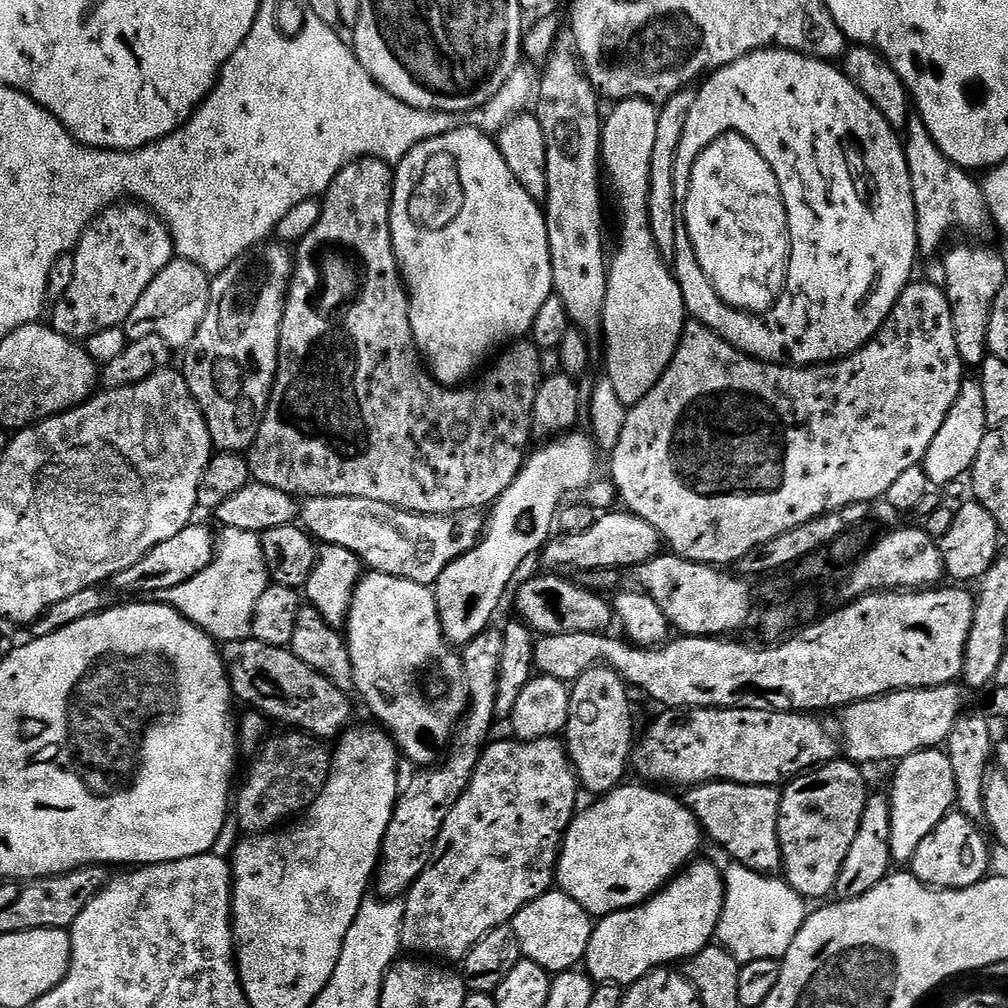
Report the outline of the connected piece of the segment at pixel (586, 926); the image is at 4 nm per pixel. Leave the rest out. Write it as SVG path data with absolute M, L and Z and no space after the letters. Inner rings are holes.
M550 890L534 898L534 902L522 906L510 927L514 934L518 934L521 957L530 962L538 962L538 966L542 966L549 974L555 974L571 972L583 961L590 946L594 920L585 908L574 902L574 898L562 891Z

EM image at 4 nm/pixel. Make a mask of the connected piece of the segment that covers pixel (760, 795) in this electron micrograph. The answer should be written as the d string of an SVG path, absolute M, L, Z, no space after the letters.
M712 780L709 784L698 784L683 793L682 799L700 823L703 835L716 844L721 844L732 855L737 864L746 866L763 876L779 873L782 868L780 839L776 833L776 819L780 816L779 787L750 786Z

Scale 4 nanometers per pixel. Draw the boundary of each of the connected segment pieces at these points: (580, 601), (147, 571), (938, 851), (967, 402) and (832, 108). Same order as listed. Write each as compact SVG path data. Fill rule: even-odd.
M543 574L528 580L516 592L515 615L523 620L533 633L540 636L554 634L586 634L604 632L614 624L611 603L603 600L599 591L584 587L583 583L563 580L560 574Z
M193 522L187 524L174 538L166 538L166 542L158 542L134 566L128 570L122 570L117 576L112 577L110 584L117 593L120 592L153 592L159 594L170 590L174 586L182 586L194 574L198 574L212 561L214 555L214 532L204 524Z
M958 810L953 811L926 838L922 838L914 858L910 862L912 875L917 876L929 888L947 890L950 888L969 888L989 875L988 844L990 840L983 831L979 832L977 821L966 818Z
M972 376L965 377L959 388L959 396L950 408L950 414L947 415L941 429L935 434L934 441L930 442L922 465L933 487L943 488L971 471L974 458L978 456L979 447L982 446L982 440L989 427L980 381Z
M765 48L759 52L751 52L749 56L742 56L734 63L726 65L725 68L715 69L699 85L694 98L694 107L690 110L690 118L686 118L686 130L682 130L682 142L678 142L678 154L674 158L674 194L677 201L682 202L686 198L692 177L692 167L701 152L705 148L709 148L716 139L726 132L738 132L746 137L756 147L758 154L762 154L762 158L766 158L766 162L778 178L788 215L788 233L792 243L792 248L788 252L788 279L783 292L780 293L780 299L768 309L765 316L730 306L718 294L718 290L714 290L714 286L706 278L702 266L698 266L698 254L694 254L694 242L690 242L688 228L682 222L678 226L676 256L670 262L670 267L678 282L678 290L682 290L685 313L691 319L697 320L699 324L706 325L709 330L721 336L726 342L730 342L739 352L745 352L746 355L754 356L757 360L766 360L769 364L789 363L793 366L822 364L835 362L852 355L853 352L860 351L861 346L876 335L877 330L882 327L888 315L892 313L892 307L898 302L902 290L907 288L913 279L912 267L915 266L916 260L918 261L914 194L912 193L910 170L906 162L904 146L897 129L893 128L891 122L872 105L872 99L861 88L854 86L854 82L850 82L850 78L845 76L835 63L818 60L815 56L804 56L801 52L790 52L787 48Z

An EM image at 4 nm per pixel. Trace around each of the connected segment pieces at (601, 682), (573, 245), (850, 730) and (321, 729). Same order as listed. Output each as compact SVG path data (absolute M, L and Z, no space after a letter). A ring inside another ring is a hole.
M607 666L586 670L570 688L570 714L562 739L579 787L593 792L596 798L619 788L625 779L624 771L630 768L634 732L632 736L632 700L628 692L629 685Z
M557 39L552 45L552 51L548 53L543 61L544 73L538 76L538 91L534 96L534 115L538 118L538 126L542 126L542 138L546 138L546 190L547 198L542 201L544 209L544 221L546 222L546 234L550 242L550 266L552 267L552 291L566 306L566 314L569 321L579 328L585 336L589 338L599 337L604 326L604 304L606 290L608 289L608 269L609 261L604 260L604 196L600 193L600 180L602 184L602 161L600 158L600 134L602 131L602 112L600 116L601 97L598 89L590 82L590 78L584 73L584 65L580 63L579 55L571 39Z
M953 682L937 688L905 688L902 692L875 696L873 700L845 704L839 713L838 731L843 755L853 764L867 766L884 764L887 760L899 762L915 752L940 748L965 711L963 691L959 683Z
M249 638L225 643L222 655L224 669L228 671L228 681L232 687L233 697L239 703L241 700L242 703L249 704L247 706L249 709L259 712L269 721L281 720L284 723L281 725L303 730L307 735L317 737L324 742L339 737L353 723L352 704L348 701L350 699L349 693L338 690L338 686L334 686L334 682L330 682L328 676L306 666L306 662L302 662L302 658L295 656L291 647L266 646L266 642L258 642Z

